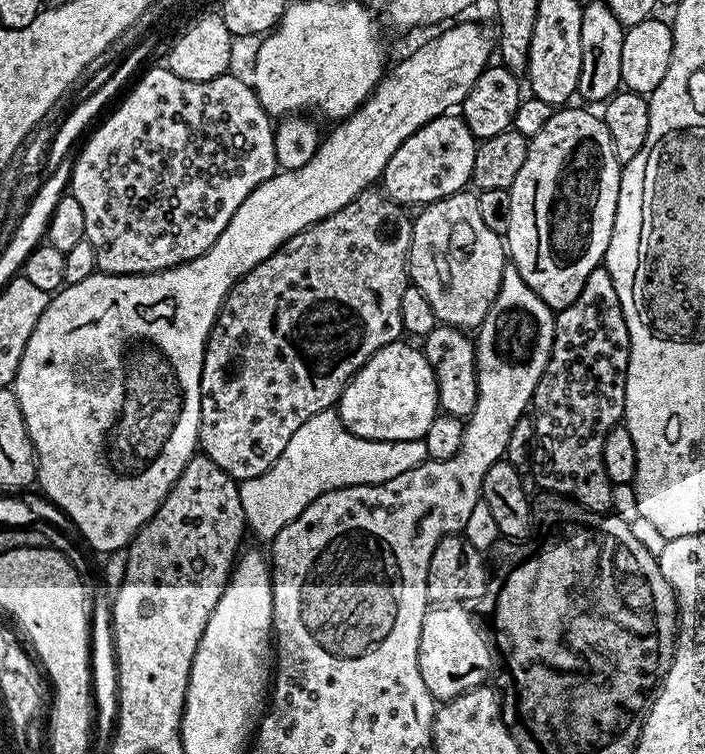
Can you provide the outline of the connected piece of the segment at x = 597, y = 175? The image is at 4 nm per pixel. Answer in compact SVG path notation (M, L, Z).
M564 106L559 110L553 111L552 117L544 123L542 130L538 135L531 137L528 142L528 153L526 162L522 162L522 170L518 170L518 178L514 178L511 188L508 189L510 194L510 230L506 237L506 252L510 257L511 267L522 274L522 282L546 302L553 310L559 310L570 306L578 294L582 294L582 286L586 286L586 278L590 278L590 270L601 267L604 263L604 255L610 246L610 234L614 230L614 214L618 210L618 190L620 189L620 173L622 165L620 160L614 154L614 142L610 142L610 130L606 130L603 119L596 116L587 107L572 108L573 106Z

